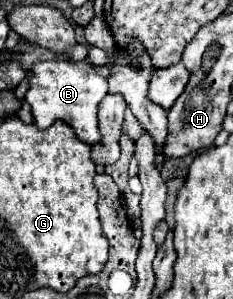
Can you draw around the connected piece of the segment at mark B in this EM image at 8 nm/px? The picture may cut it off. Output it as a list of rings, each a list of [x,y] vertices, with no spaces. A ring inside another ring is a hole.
[[[49,60],[31,66],[31,80],[25,100],[31,104],[33,120],[43,130],[49,128],[55,120],[67,122],[77,138],[89,146],[101,142],[101,130],[97,122],[97,104],[107,94],[107,80],[91,70],[87,62],[65,62],[65,60]]]

